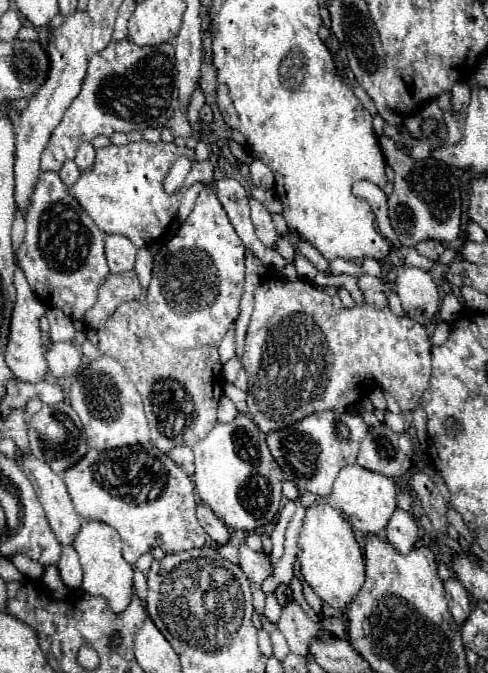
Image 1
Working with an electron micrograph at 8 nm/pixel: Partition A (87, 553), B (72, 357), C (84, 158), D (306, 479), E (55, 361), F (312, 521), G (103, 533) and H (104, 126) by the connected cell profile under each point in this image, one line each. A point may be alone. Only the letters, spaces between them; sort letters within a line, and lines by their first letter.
A G
B E
C
D
F
H

